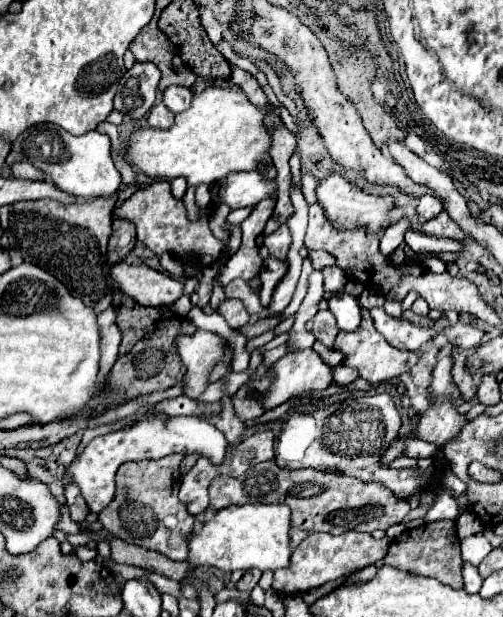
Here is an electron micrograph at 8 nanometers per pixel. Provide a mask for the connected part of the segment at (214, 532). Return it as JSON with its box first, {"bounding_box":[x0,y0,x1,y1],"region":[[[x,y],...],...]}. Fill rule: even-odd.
{"bounding_box":[188,504,290,572],"region":[[[242,504],[242,506],[228,506],[214,514],[210,522],[202,526],[200,532],[194,532],[190,536],[190,556],[188,562],[192,566],[214,566],[226,572],[232,570],[278,570],[286,568],[290,564],[290,508],[284,504]]]}

